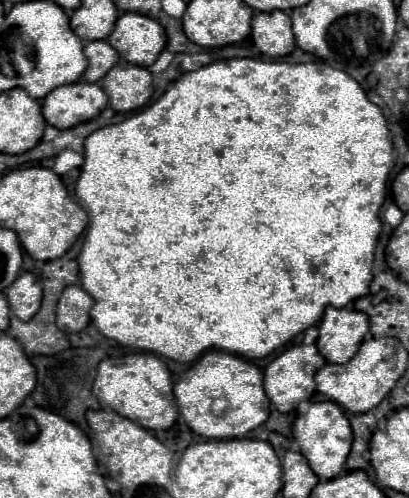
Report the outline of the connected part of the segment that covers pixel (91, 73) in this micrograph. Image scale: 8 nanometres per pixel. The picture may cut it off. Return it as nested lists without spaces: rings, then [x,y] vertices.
[[[87,41],[85,55],[89,59],[89,67],[85,71],[85,79],[97,83],[105,77],[105,73],[117,63],[119,53],[107,41]]]

